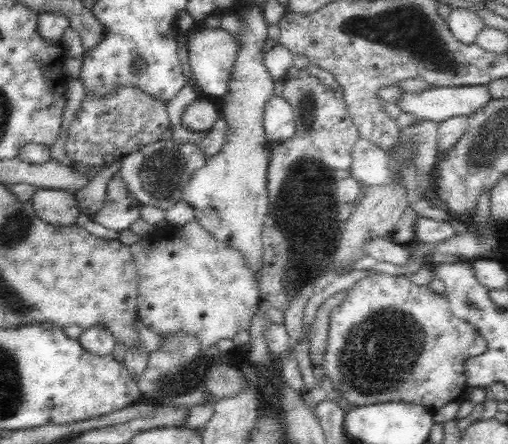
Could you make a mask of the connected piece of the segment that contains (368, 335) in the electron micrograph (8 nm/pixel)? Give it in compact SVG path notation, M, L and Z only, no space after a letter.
M373 272L366 278L358 281L348 291L342 303L332 310L329 329L328 347L326 348L326 355L321 366L324 374L330 378L340 396L348 402L354 402L356 406L376 404L376 402L392 402L394 400L394 402L402 402L404 404L420 404L434 412L451 401L461 400L462 395L468 388L464 372L464 360L472 356L479 356L487 350L486 340L477 332L477 328L452 315L449 301L446 297L442 298L440 294L430 290L428 285L418 286L418 284L414 284L407 276L389 276L389 274L385 273Z

